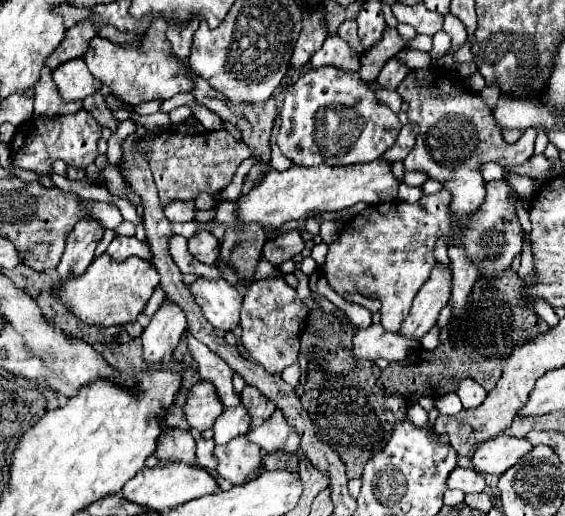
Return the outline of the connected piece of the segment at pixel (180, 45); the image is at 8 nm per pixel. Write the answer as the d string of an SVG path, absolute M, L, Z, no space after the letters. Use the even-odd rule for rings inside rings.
M193 19L183 31L175 31L175 27L167 29L167 41L171 43L171 53L179 59L187 59L191 53L191 43L193 43L193 33L199 27L199 19Z

